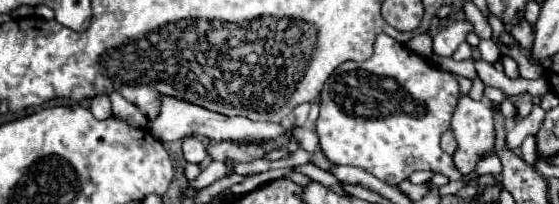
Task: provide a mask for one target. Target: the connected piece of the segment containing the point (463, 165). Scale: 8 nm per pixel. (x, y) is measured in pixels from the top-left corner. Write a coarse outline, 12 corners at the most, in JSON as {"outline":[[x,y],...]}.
{"outline":[[460,97],[452,117],[456,169],[470,175],[494,151],[484,101]]}

